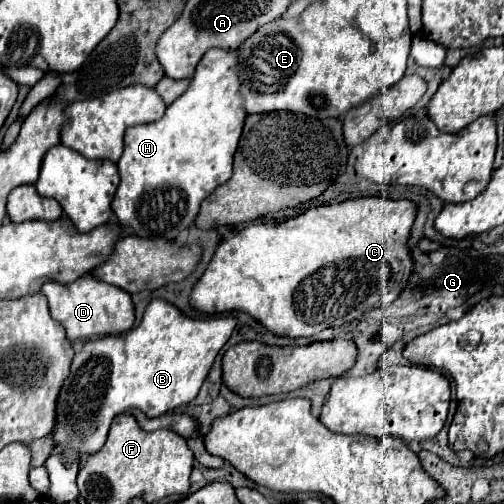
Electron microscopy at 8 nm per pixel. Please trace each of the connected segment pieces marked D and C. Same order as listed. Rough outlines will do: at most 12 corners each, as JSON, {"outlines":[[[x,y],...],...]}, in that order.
{"outlines":[[[92,273],[48,281],[52,319],[70,341],[130,331],[130,295]],[[416,203],[252,223],[192,289],[308,337],[392,303]]]}

